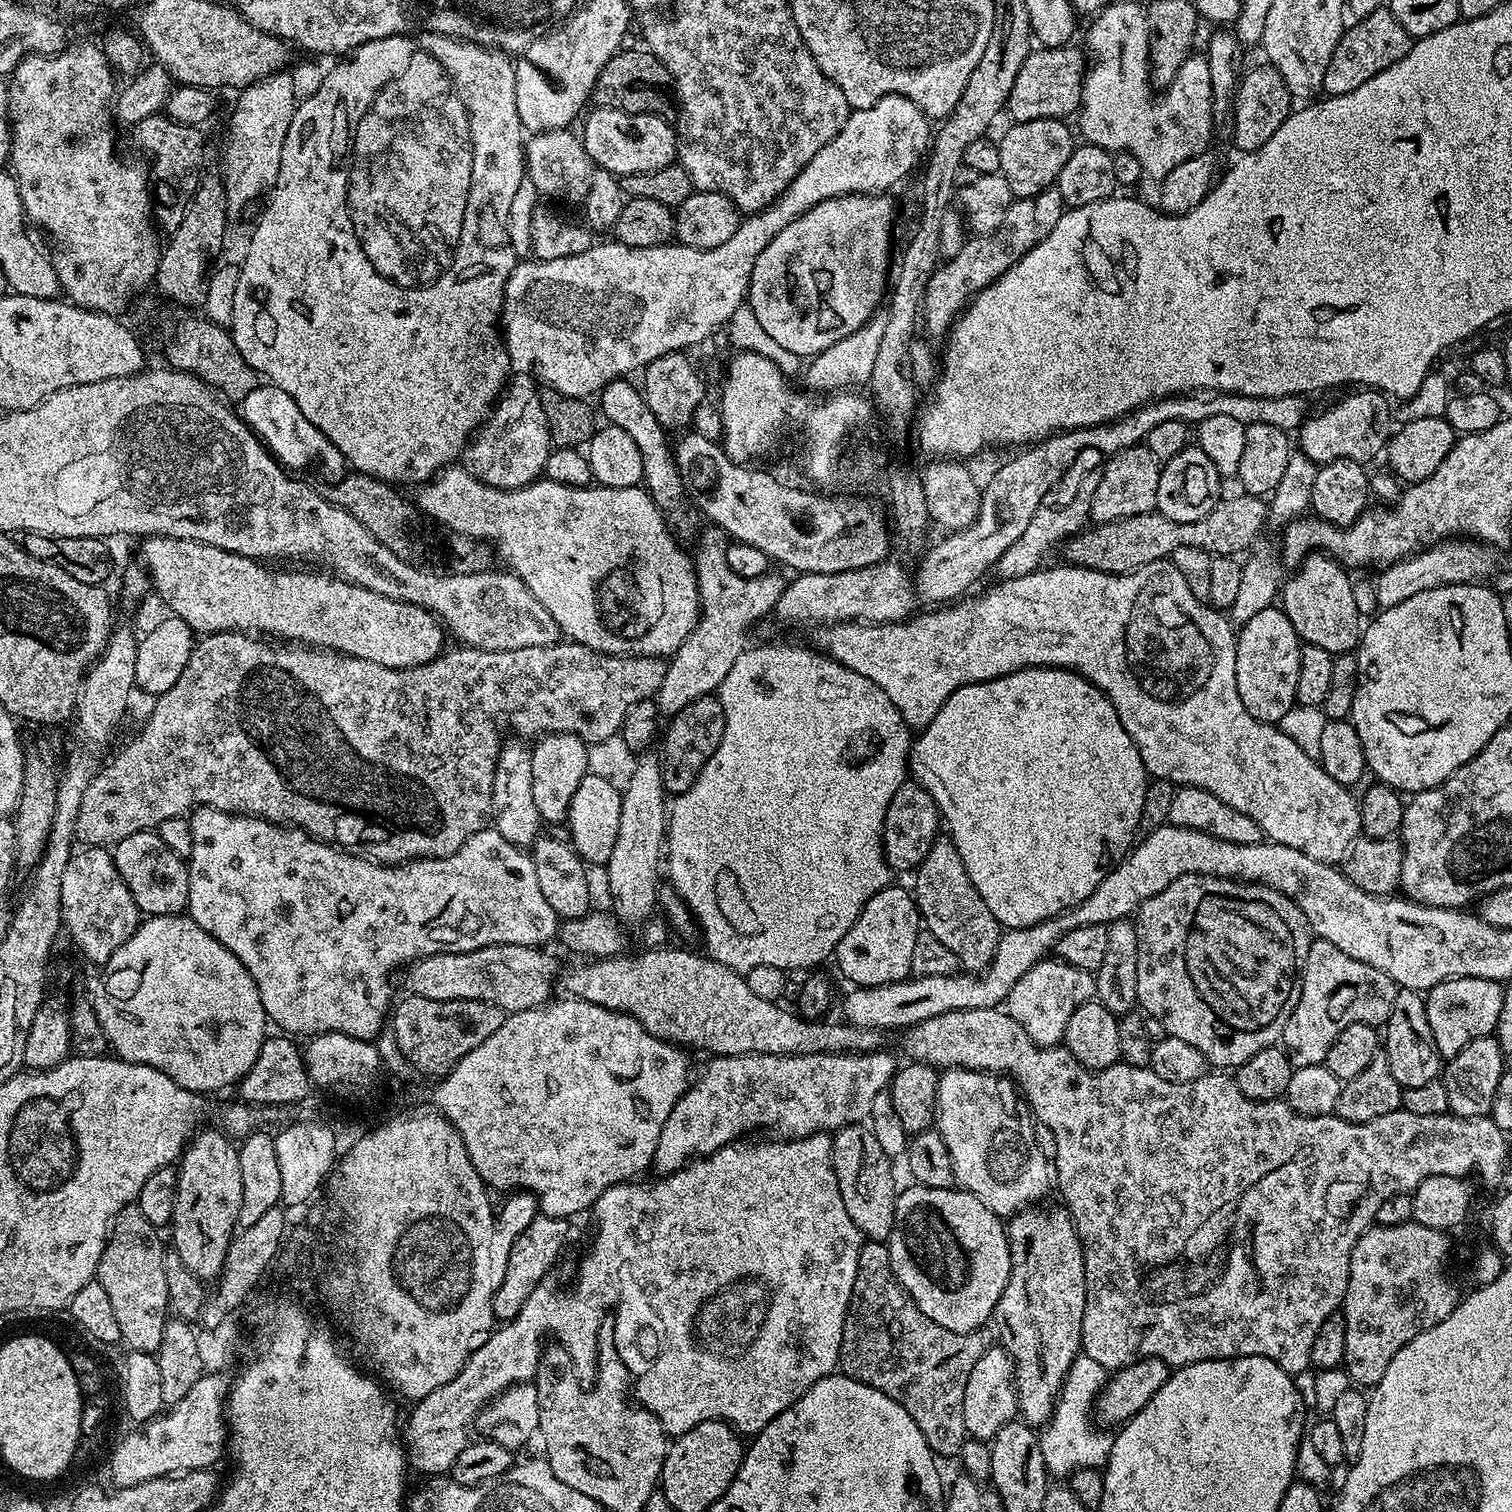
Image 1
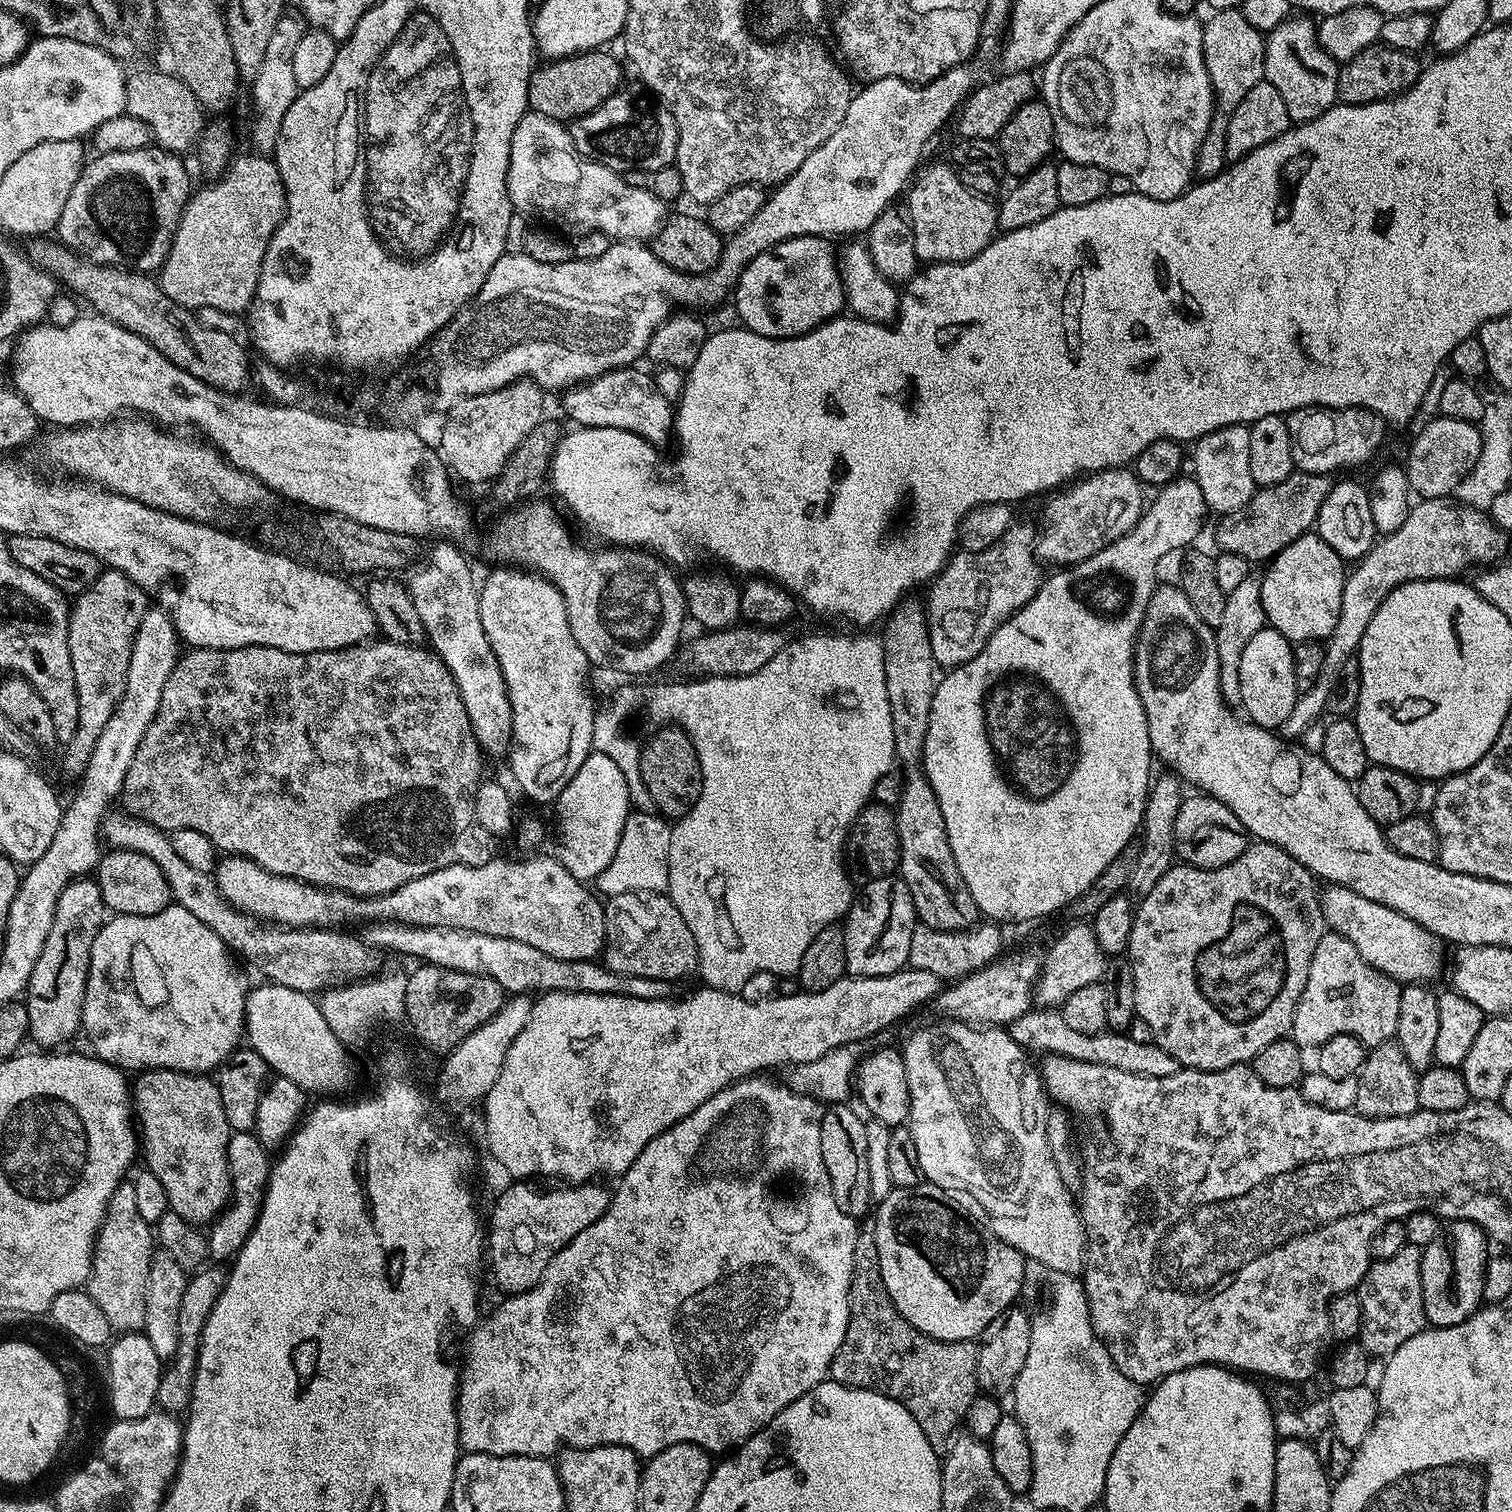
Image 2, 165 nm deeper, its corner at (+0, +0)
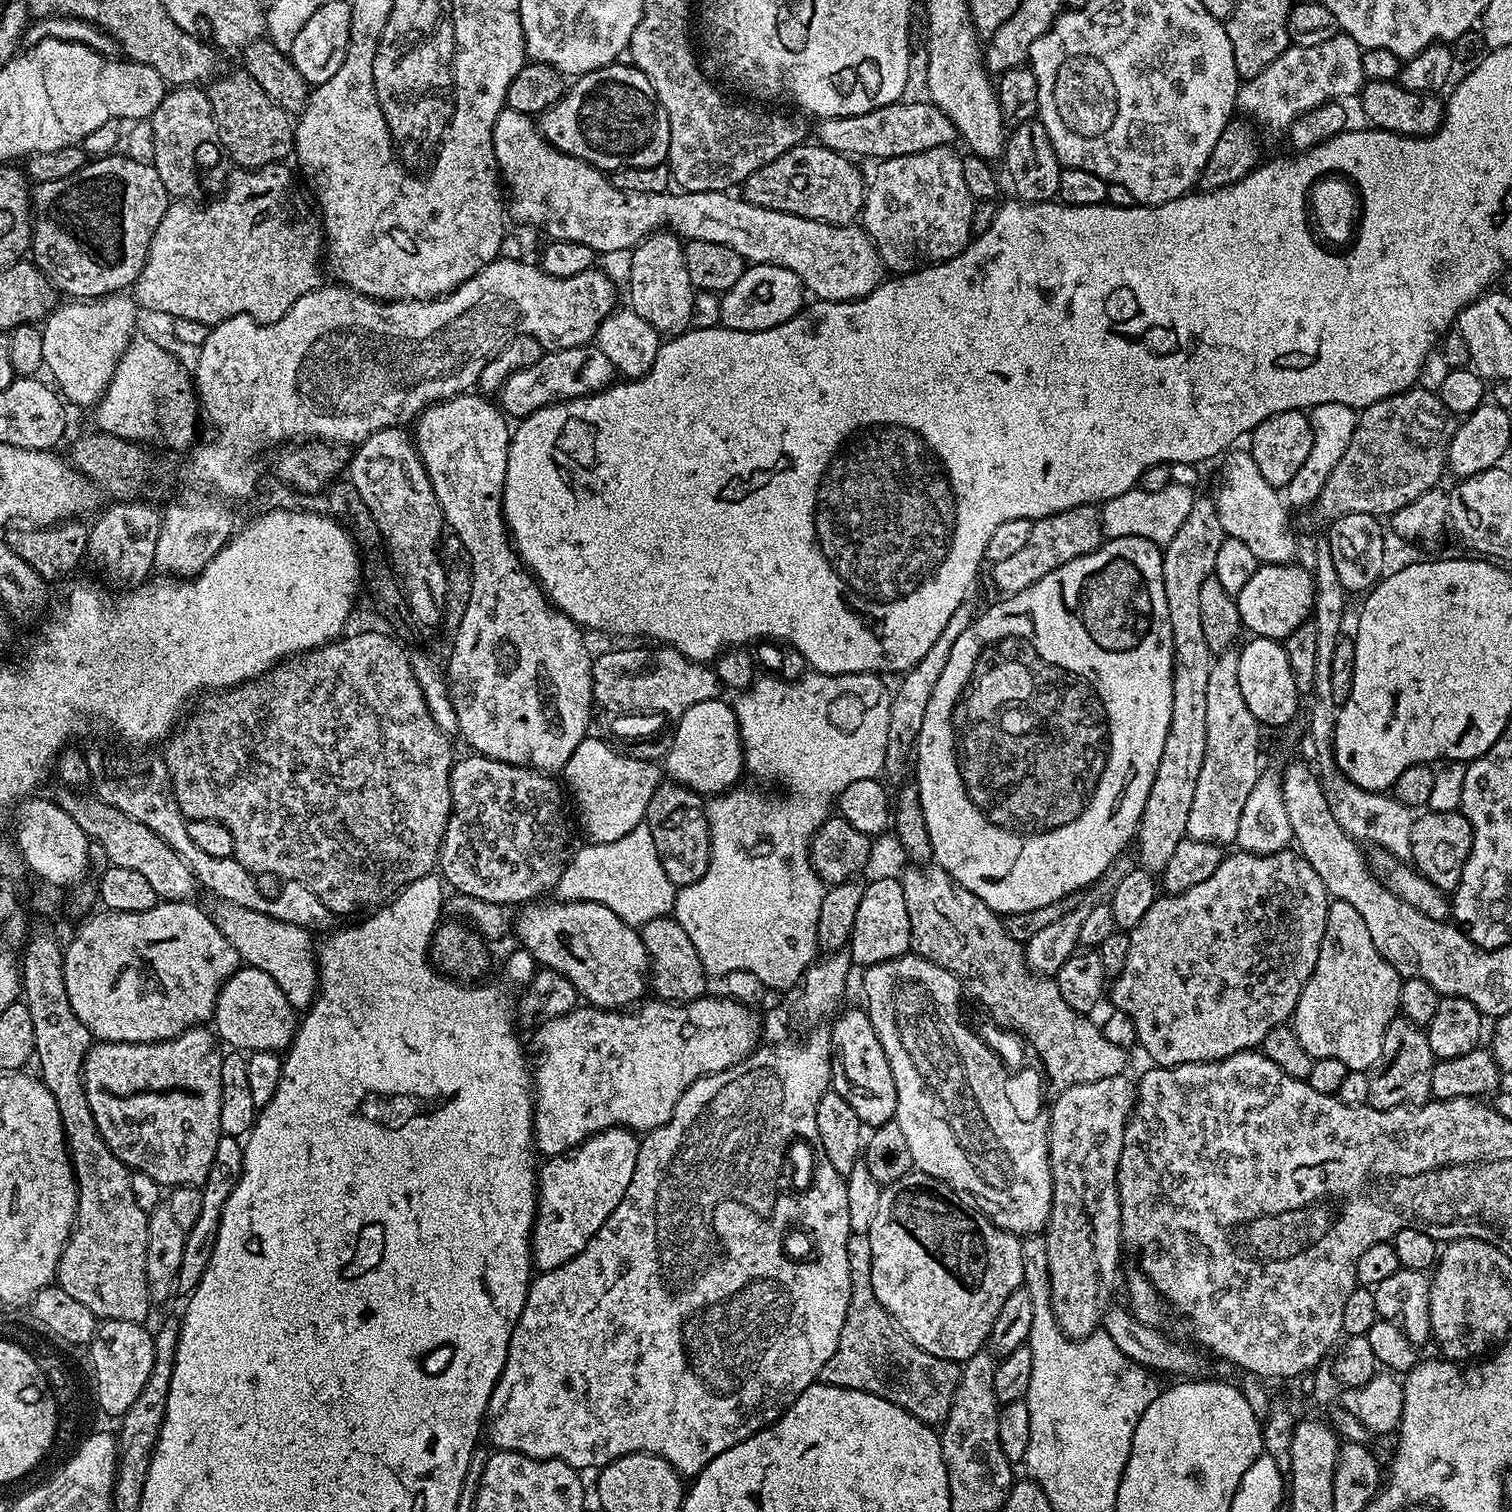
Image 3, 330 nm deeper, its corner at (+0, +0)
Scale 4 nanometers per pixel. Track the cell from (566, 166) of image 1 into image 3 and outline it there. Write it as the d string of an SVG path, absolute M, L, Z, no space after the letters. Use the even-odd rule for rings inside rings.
M507 106L498 114L492 127L492 141L496 166L503 183L512 191L510 212L522 223L532 223L541 228L545 237L554 240L582 242L597 254L624 252L636 247L654 232L671 230L685 241L701 240L730 246L746 262L773 264L794 270L809 293L816 300L860 300L882 283L886 269L880 260L874 242L863 227L851 224L828 224L825 220L811 220L762 206L754 206L748 200L728 192L685 192L669 190L658 194L634 194L618 190L601 169L584 160L574 158L568 152L560 152L541 134L537 121L527 112L519 112Z

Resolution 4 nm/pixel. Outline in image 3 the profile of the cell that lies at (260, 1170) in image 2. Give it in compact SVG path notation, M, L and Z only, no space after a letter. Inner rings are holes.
M221 1135L218 1150L214 1150L214 1162L210 1162L210 1174L206 1174L206 1182L200 1188L202 1194L202 1211L198 1213L198 1222L187 1229L182 1250L182 1266L178 1266L175 1291L191 1294L198 1286L206 1266L210 1262L210 1254L214 1250L214 1242L218 1238L218 1226L222 1222L222 1212L230 1194L234 1194L234 1186L238 1186L238 1178L242 1174L244 1161L244 1145L237 1137Z

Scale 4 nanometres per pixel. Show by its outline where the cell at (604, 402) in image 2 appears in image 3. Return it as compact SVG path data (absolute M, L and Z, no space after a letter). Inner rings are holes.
M591 343L545 351L544 356L534 362L534 366L526 366L504 380L498 393L498 404L509 417L523 418L534 414L539 408L601 392L613 383L616 375L616 367L610 358L606 358L606 354L602 354L602 350Z

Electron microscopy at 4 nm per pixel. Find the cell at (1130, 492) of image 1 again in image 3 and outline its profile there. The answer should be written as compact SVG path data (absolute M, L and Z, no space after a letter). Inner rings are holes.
M1091 504L1033 520L1026 543L1012 557L991 565L992 584L1000 594L1013 596L1038 582L1038 578L1046 578L1046 574L1058 570L1058 566L1066 566L1066 562L1074 562L1074 558L1095 552L1101 543L1101 513Z

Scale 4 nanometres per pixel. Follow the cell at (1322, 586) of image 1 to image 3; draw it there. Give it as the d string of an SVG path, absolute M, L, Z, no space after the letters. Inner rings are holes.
M1296 562L1286 564L1263 564L1242 586L1235 596L1240 623L1252 631L1253 637L1261 636L1267 640L1284 641L1298 626L1309 623L1314 606L1314 582L1307 567L1299 568Z

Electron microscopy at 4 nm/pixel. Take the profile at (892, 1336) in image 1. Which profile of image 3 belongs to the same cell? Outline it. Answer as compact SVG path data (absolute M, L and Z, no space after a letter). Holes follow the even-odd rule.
M853 1232L846 1242L846 1262L850 1262L850 1306L846 1310L846 1322L842 1322L838 1350L834 1350L834 1354L830 1354L830 1362L822 1366L820 1380L830 1386L862 1390L878 1398L886 1398L886 1402L894 1402L894 1406L914 1414L914 1418L918 1418L924 1424L943 1425L950 1414L950 1406L954 1402L954 1394L960 1381L961 1365L955 1360L926 1354L926 1350L919 1348L896 1325L892 1315L882 1306L882 1302L878 1302L870 1282L872 1259L870 1258L870 1238L867 1232Z

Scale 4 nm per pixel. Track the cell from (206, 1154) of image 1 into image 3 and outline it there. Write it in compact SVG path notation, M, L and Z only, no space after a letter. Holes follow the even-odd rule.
M207 1027L191 1028L169 1040L150 1042L149 1044L135 1044L134 1042L110 1042L101 1040L93 1043L92 1049L84 1059L84 1089L86 1098L90 1102L90 1110L94 1114L94 1122L110 1150L132 1172L145 1172L154 1178L161 1186L175 1186L181 1188L187 1184L202 1186L206 1182L206 1174L210 1174L210 1162L214 1162L214 1150L218 1150L221 1138L220 1111L222 1110L222 1062L225 1053L220 1052L221 1045L217 1037Z

